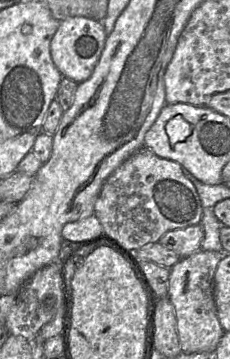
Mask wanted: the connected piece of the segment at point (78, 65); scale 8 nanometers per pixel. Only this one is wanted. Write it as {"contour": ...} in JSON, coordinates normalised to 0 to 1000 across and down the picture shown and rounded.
{"contour":[[[326,45],[261,58],[257,75],[217,117],[222,162],[270,214],[330,231],[374,226],[443,150],[461,117],[443,64],[391,50]]]}

